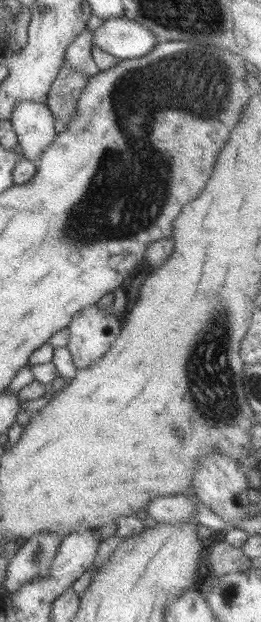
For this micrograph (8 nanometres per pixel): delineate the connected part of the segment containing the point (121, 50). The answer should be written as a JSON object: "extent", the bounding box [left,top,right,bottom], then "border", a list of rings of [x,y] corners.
{"extent":[92,16,157,60],"border":[[[122,16],[104,19],[93,31],[92,41],[118,60],[140,57],[157,44],[150,31]]]}

